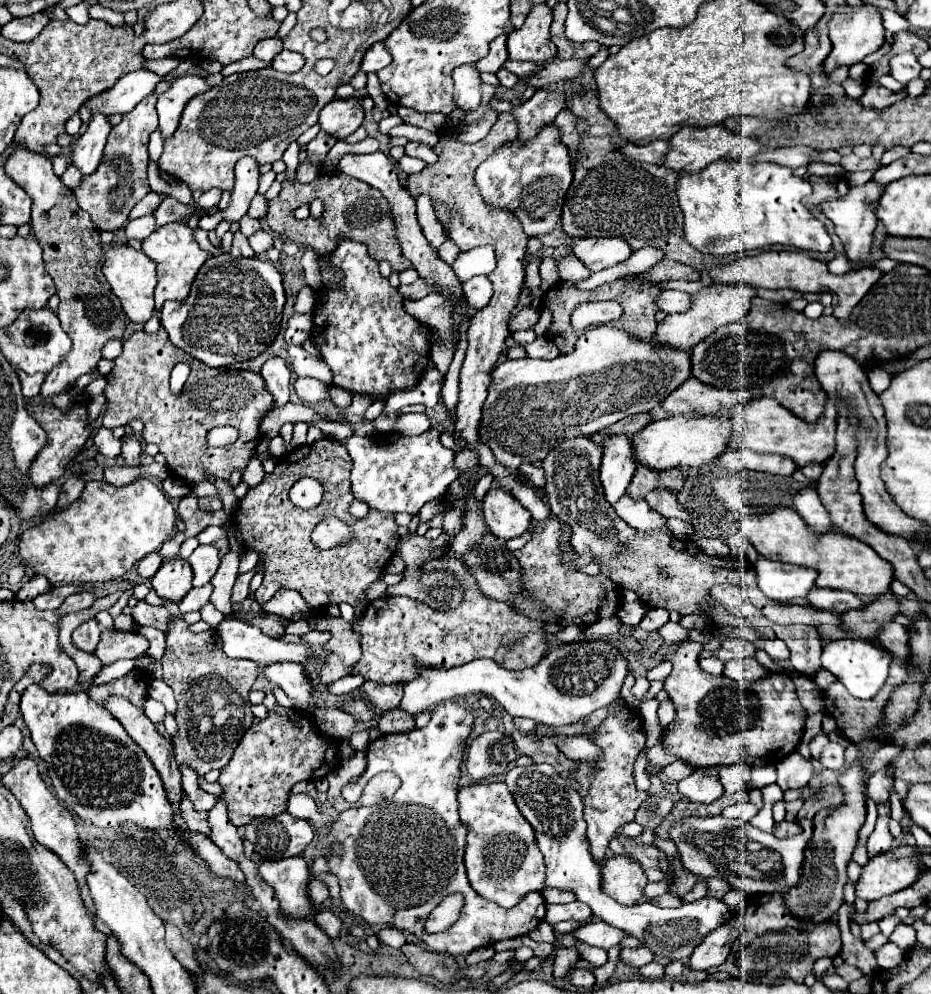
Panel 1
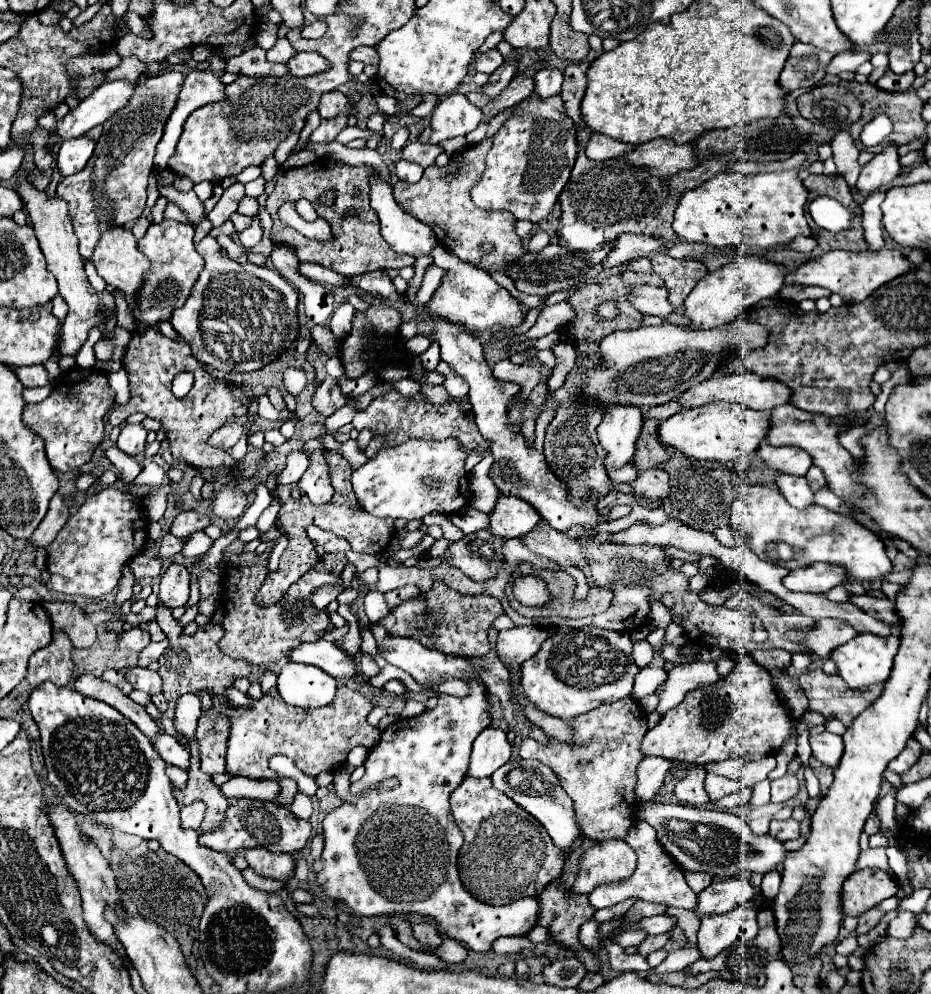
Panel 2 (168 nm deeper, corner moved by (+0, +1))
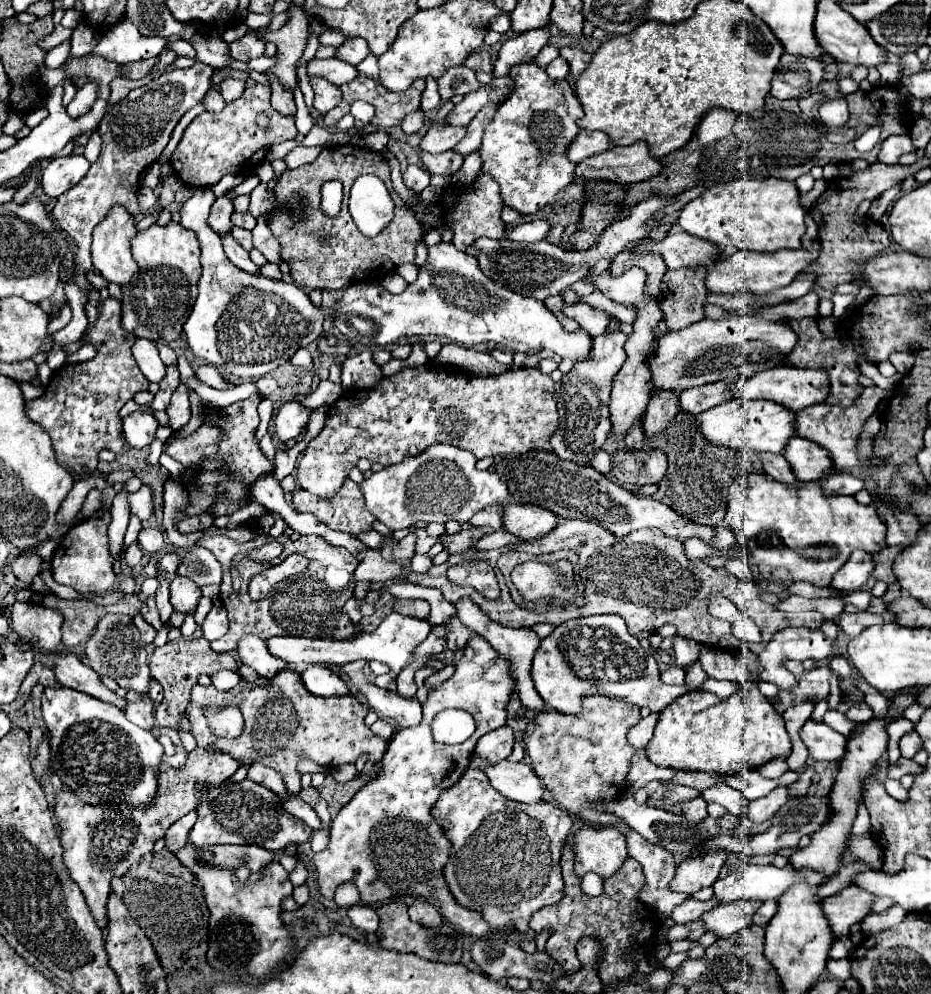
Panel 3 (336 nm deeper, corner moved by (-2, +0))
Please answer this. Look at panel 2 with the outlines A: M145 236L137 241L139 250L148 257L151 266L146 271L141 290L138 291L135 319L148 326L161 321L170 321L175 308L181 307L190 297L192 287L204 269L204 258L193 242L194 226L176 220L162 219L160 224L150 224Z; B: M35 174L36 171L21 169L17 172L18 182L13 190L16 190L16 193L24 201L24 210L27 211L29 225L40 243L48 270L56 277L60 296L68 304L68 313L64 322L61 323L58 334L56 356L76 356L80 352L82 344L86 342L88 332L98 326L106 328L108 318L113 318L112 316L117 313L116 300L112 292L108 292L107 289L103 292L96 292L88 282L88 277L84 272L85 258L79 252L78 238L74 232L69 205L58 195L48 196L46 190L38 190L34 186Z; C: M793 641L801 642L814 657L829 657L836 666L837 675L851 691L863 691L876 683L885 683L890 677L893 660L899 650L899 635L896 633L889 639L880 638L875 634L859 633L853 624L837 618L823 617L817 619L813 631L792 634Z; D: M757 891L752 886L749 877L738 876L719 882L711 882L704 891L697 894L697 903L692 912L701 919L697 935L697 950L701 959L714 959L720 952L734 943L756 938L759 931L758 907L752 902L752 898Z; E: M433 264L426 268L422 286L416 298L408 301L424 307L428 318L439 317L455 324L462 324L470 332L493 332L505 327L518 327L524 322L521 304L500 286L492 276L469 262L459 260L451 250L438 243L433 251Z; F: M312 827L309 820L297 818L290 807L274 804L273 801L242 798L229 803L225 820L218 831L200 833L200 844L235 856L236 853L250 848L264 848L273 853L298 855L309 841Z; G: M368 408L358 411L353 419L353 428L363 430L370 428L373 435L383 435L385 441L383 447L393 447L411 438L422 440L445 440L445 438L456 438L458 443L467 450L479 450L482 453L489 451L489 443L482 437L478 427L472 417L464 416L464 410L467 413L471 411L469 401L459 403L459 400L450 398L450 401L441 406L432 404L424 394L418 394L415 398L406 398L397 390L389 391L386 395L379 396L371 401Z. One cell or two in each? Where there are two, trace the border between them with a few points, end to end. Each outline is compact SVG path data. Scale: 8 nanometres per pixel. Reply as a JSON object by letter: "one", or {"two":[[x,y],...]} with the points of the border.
{"A":"one","B":"one","C":{"two":[[858,632],[851,639],[837,645],[829,653],[829,656]]},"D":{"two":[[751,902],[746,901],[737,904],[722,914],[712,914],[701,919]]},"E":{"two":[[434,265],[438,265],[446,272],[440,278],[437,288],[424,306]]},"F":"one","G":"one"}

